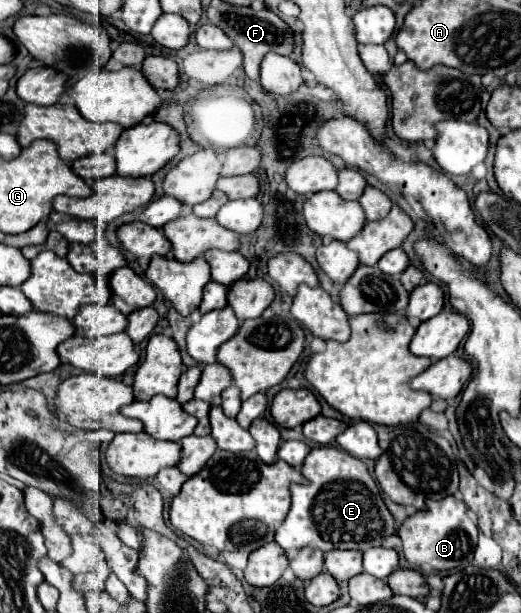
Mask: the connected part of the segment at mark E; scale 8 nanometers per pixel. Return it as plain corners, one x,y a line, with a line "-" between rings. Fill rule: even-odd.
327,446
313,448
303,462
301,474
309,482
307,482
307,486
291,484
291,488
289,488
291,490
291,510
274,536
275,541
285,551
311,546
324,553
329,550
361,550
363,552
367,548
381,546
383,540
395,532
391,514
389,514
385,502
381,500
379,488
377,488
375,480
371,478
367,466
359,458
353,458
345,450
339,450
339,448
327,448

